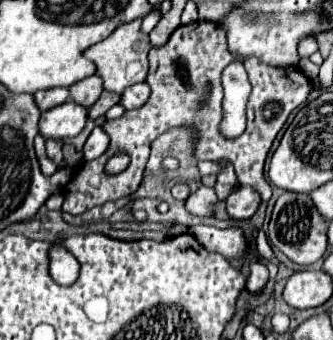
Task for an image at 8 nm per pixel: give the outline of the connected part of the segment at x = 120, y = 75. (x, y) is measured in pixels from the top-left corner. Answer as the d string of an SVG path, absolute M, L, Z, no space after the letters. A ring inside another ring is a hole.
M137 19L131 23L119 25L107 39L89 47L85 51L85 57L89 57L97 65L97 75L101 75L105 89L121 95L129 85L145 81L149 73L149 59L147 59L149 49L151 49L149 35L141 33L141 19Z

